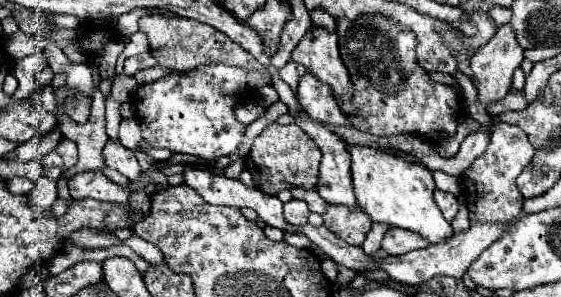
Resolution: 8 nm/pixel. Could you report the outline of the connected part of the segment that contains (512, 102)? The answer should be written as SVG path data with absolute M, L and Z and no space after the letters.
M510 89L508 95L500 103L494 103L490 115L498 115L498 113L504 113L504 111L522 111L522 109L526 109L526 105L528 103L524 103L523 91Z

